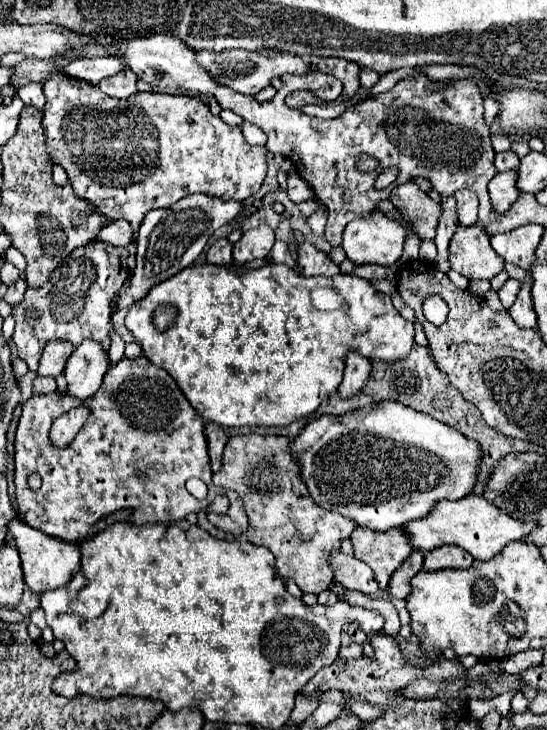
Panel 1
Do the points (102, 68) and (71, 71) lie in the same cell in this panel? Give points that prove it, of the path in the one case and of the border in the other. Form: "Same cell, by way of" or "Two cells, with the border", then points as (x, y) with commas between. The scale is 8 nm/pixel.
Same cell, by way of (82, 72)

